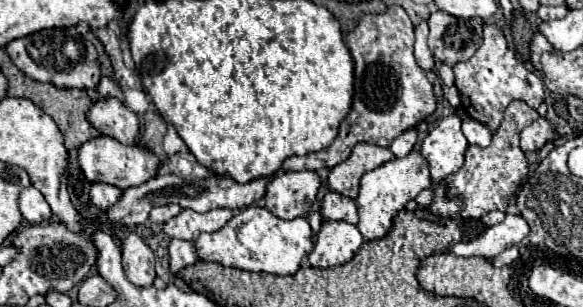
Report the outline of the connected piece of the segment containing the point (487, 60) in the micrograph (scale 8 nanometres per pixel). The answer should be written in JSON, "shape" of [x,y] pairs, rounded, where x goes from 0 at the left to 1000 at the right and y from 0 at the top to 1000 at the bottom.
{"shape":[[[830,78],[827,150],[806,195],[779,208],[779,241],[796,358],[813,391],[834,404],[844,430],[858,410],[861,371],[878,326],[899,329],[919,358],[935,319],[930,261],[916,235],[909,235],[878,163],[871,163],[868,117],[851,78]]]}

